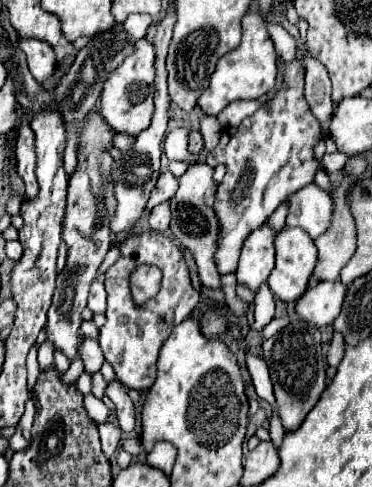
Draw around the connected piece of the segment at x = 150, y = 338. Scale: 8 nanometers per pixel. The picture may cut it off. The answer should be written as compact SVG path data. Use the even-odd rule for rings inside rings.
M149 230L149 232L141 232L141 234L133 234L125 238L119 248L121 248L119 260L105 272L107 322L101 328L99 346L105 354L105 360L113 366L117 380L121 384L137 392L147 392L147 388L153 386L157 378L159 348L169 338L175 326L175 310L181 306L185 310L181 314L191 314L201 294L191 286L187 266L181 260L177 252L177 242L171 236ZM139 264L155 264L163 272L163 284L161 284L159 294L153 300L137 308L129 294L129 274Z

